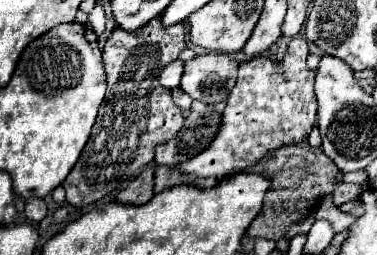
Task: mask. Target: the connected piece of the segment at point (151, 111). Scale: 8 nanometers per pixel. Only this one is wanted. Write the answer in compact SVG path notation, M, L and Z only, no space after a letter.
M155 17L135 33L127 33L123 29L111 31L103 49L107 95L99 107L97 121L79 163L63 181L67 203L85 207L111 193L123 191L129 181L133 181L141 173L141 167L153 161L155 145L169 141L179 133L179 129L183 127L181 109L173 103L171 91L163 89L157 79L161 69L167 63L175 61L179 51L183 49L183 23L173 25L171 29L163 29L159 25L159 19Z

